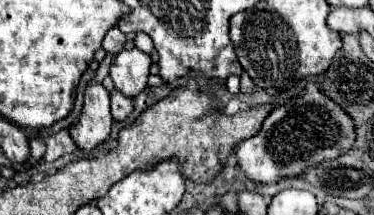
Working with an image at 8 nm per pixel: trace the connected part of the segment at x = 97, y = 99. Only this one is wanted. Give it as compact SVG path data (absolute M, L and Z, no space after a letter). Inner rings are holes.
M88 83L84 91L84 107L78 121L68 129L74 143L82 151L92 151L108 139L112 127L110 99L102 83Z

